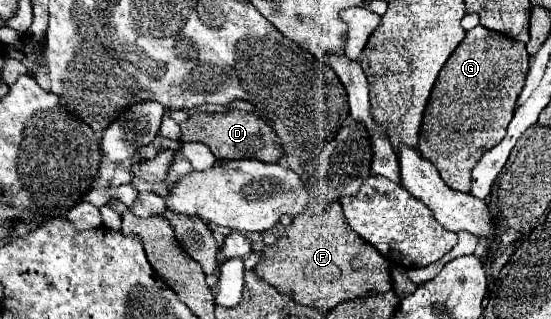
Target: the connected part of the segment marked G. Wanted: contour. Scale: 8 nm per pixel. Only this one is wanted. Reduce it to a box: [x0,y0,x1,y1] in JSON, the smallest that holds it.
[417,25,529,193]

